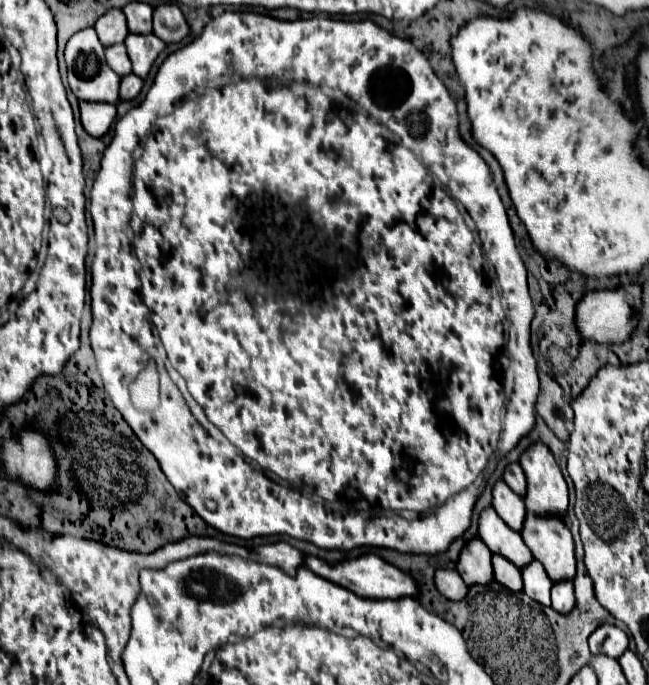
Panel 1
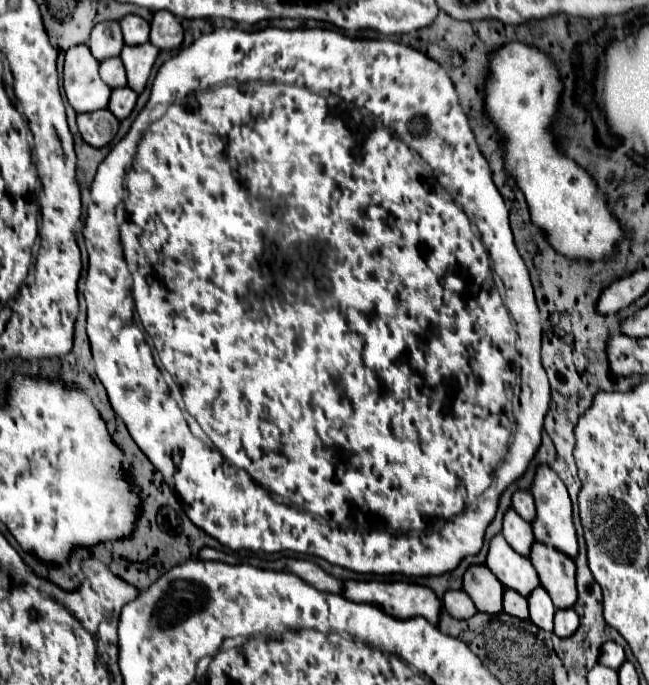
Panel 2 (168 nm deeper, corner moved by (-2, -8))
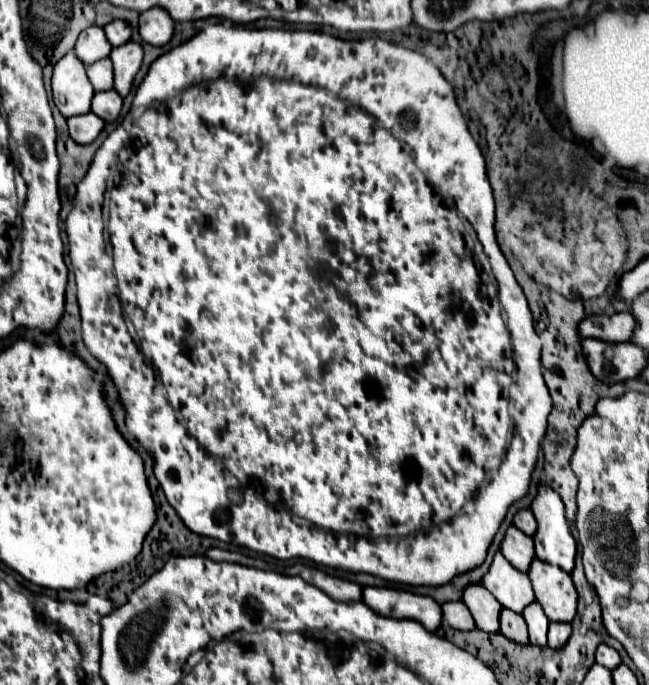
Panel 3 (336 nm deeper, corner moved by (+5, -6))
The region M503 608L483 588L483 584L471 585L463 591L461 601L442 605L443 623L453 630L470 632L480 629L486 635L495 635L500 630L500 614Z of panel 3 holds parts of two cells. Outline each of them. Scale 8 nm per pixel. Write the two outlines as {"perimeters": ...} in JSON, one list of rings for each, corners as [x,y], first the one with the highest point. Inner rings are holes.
{"perimeters":[[[[483,584],[471,585],[463,591],[463,598],[468,610],[474,617],[476,629],[486,635],[495,635],[500,630],[500,614],[503,610],[499,602],[483,588]]],[[[454,601],[442,605],[443,623],[453,630],[470,632],[476,629],[474,617],[464,604],[464,601]]]]}

